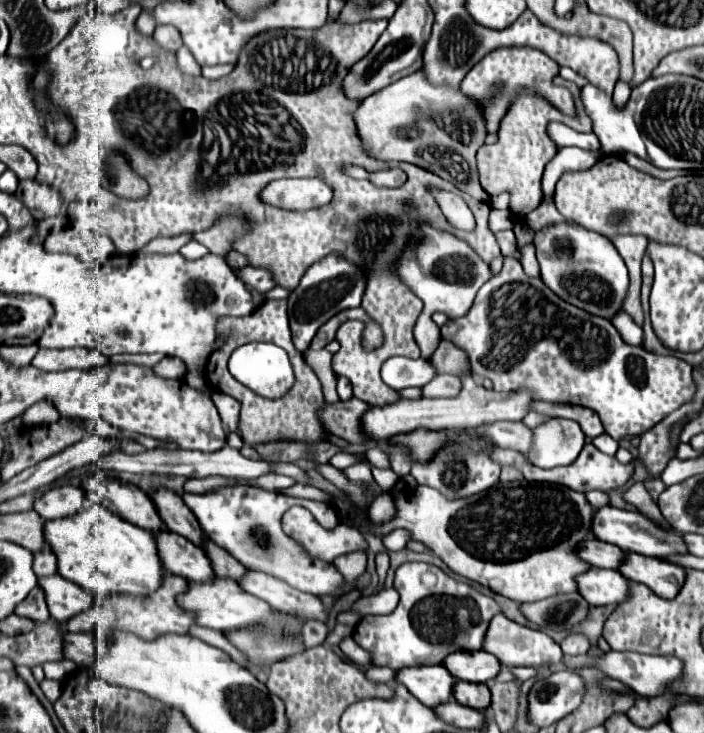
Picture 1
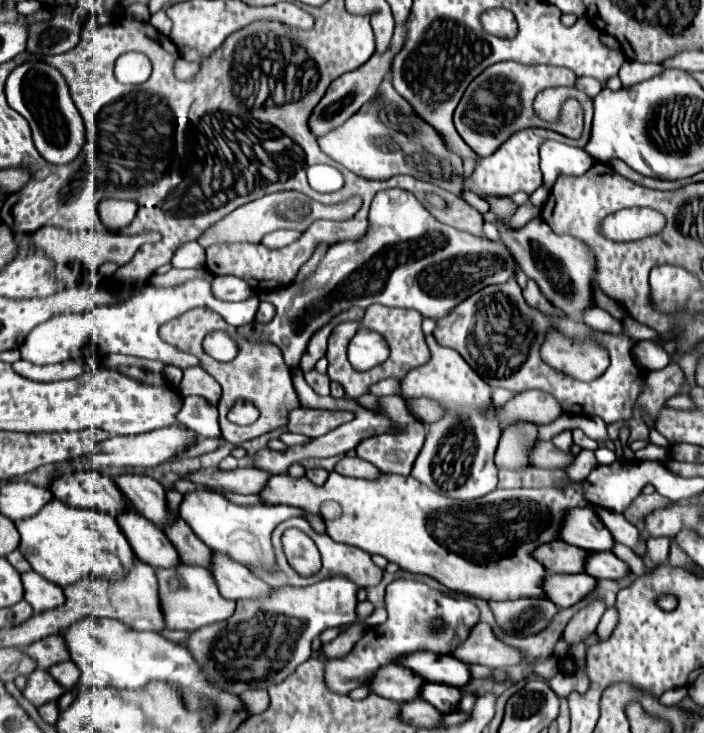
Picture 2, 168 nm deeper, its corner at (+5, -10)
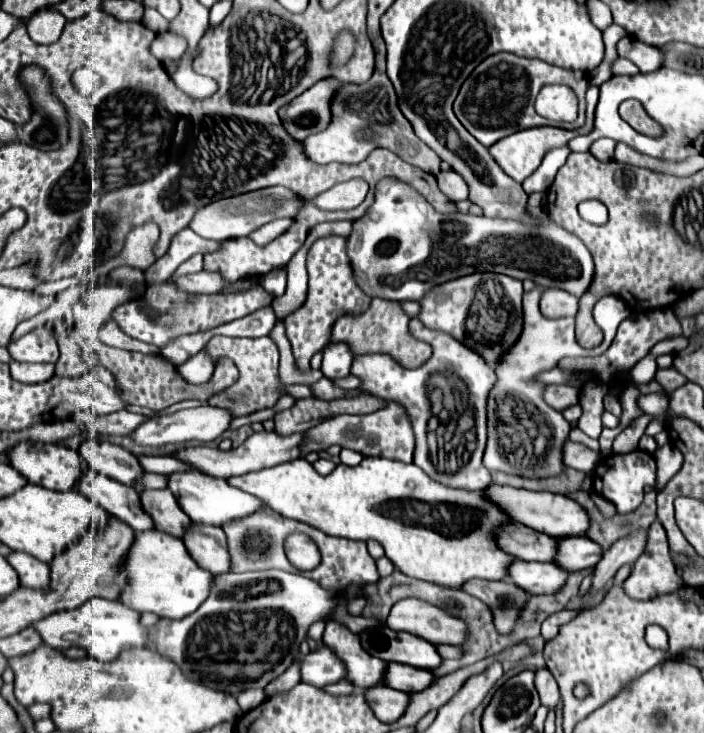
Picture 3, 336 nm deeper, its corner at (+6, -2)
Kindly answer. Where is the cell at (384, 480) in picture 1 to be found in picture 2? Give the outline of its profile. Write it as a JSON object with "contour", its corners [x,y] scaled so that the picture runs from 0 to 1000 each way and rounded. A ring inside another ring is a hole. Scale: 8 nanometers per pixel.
{"contour":[[[489,622],[477,636],[474,641],[486,649],[497,649],[497,652],[520,652],[520,655],[534,655],[534,649],[540,649],[540,641],[520,630],[520,628],[511,628],[509,622]]]}

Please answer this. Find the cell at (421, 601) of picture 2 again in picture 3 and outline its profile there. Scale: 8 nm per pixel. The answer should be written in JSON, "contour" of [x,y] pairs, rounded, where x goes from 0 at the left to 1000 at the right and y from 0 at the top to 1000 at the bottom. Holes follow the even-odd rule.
{"contour":[[[456,881],[439,889],[436,895],[422,895],[419,903],[425,903],[428,928],[450,939],[459,939],[464,933],[473,933],[490,925],[490,909],[464,881]]]}

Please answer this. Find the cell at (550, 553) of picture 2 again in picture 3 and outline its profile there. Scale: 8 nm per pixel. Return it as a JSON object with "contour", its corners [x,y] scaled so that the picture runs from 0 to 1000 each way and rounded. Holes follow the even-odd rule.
{"contour":[[[732,712],[717,715],[717,720],[712,720],[706,742],[714,753],[723,753],[732,761],[760,764],[760,767],[786,767],[791,748],[788,734]]]}

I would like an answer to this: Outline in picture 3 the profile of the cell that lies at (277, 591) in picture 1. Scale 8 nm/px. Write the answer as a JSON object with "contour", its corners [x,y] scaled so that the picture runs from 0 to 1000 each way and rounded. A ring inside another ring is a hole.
{"contour":[[[274,715],[274,720],[263,726],[260,742],[286,775],[297,778],[300,783],[325,780],[325,750],[320,726],[314,726],[314,720],[303,720],[297,715]]]}

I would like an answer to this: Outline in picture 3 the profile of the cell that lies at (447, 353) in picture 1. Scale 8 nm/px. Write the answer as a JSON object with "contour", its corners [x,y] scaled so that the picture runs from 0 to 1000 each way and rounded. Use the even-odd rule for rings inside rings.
{"contour":[[[592,434],[581,439],[581,456],[612,469],[615,486],[595,502],[570,502],[555,486],[507,486],[499,510],[513,518],[513,535],[558,546],[581,562],[589,592],[589,633],[615,655],[658,668],[689,668],[697,660],[695,641],[683,633],[692,603],[692,538],[703,524],[703,508],[652,464],[635,453],[604,447]]]}

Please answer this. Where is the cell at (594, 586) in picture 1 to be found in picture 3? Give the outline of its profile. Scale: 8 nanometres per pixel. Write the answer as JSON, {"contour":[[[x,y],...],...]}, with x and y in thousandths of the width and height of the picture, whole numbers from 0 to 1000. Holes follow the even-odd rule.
{"contour":[[[732,764],[723,772],[723,791],[754,810],[788,810],[805,791],[805,780],[791,769]]]}

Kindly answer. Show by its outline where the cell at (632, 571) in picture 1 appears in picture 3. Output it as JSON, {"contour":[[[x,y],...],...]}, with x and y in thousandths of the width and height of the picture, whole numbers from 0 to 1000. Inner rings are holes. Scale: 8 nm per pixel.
{"contour":[[[805,731],[791,737],[791,772],[805,780],[820,780],[831,775],[845,775],[854,764],[854,745],[839,739],[834,731]]]}

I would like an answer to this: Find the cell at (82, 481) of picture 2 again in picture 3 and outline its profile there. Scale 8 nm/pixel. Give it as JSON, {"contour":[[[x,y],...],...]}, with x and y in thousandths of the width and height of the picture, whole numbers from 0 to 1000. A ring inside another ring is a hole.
{"contour":[[[27,606],[18,617],[10,617],[13,633],[33,644],[36,655],[44,660],[58,660],[70,668],[104,668],[112,649],[118,647],[115,625],[95,608],[87,606]]]}

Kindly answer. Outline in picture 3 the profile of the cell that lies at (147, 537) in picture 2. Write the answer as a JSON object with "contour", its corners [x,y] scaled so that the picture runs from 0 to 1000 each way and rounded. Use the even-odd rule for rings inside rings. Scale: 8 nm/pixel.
{"contour":[[[124,638],[121,649],[115,649],[115,660],[109,660],[109,671],[121,674],[155,701],[180,712],[192,726],[217,720],[217,709],[203,698],[192,666],[178,666],[178,660],[166,660],[163,655]]]}

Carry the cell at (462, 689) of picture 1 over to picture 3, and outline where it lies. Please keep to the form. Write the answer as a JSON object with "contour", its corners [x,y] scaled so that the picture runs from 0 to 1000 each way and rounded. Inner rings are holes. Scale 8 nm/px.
{"contour":[[[553,906],[553,917],[547,920],[547,936],[558,939],[558,941],[570,941],[570,944],[595,944],[601,939],[607,939],[615,930],[615,920],[604,917],[598,911],[581,911],[572,906]]]}

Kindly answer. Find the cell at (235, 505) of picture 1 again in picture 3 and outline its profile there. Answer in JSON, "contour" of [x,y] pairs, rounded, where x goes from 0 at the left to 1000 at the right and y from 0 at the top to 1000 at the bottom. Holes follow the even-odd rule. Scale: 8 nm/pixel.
{"contour":[[[246,644],[240,647],[240,660],[237,666],[251,677],[251,685],[257,688],[257,696],[274,709],[274,712],[288,712],[288,715],[303,715],[303,718],[317,718],[320,712],[328,712],[334,707],[348,707],[371,693],[376,688],[365,682],[362,677],[331,666],[322,660],[317,652],[303,652],[288,644]]]}

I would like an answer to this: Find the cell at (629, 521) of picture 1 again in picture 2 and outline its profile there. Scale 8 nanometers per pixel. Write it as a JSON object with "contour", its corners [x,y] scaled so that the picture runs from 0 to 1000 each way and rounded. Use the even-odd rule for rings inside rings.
{"contour":[[[815,693],[804,701],[795,734],[835,753],[869,753],[872,734],[841,693]]]}

